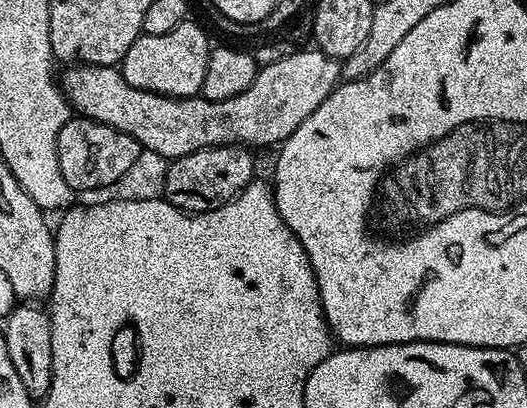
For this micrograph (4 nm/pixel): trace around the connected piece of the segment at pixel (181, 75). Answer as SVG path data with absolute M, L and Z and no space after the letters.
M185 19L165 35L140 35L125 51L121 60L121 72L125 83L134 89L157 93L161 97L194 97L202 88L208 56L209 44L207 45L207 37L203 34L202 27L194 25L191 19Z

